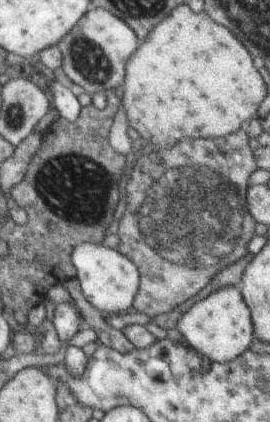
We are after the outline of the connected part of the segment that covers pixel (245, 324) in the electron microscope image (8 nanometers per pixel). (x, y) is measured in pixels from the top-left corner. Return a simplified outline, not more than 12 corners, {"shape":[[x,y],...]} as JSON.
{"shape":[[216,289],[177,329],[202,358],[234,360],[254,339],[241,289]]}

